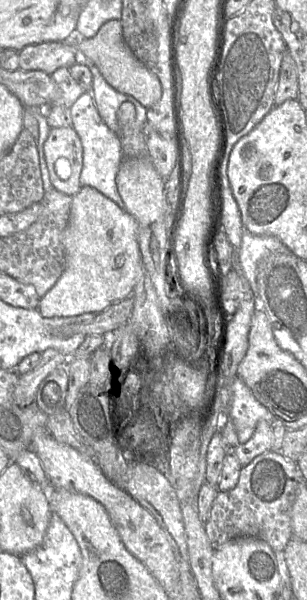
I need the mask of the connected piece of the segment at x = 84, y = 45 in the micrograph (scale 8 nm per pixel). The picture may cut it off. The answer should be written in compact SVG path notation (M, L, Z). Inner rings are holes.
M120 20L106 22L93 38L86 39L75 29L61 42L72 46L80 55L89 58L114 89L123 94L133 96L147 109L160 100L162 96L160 80L130 50L123 37Z

